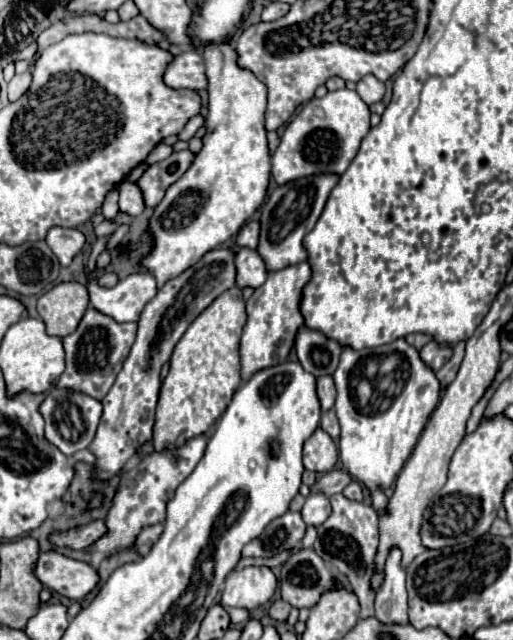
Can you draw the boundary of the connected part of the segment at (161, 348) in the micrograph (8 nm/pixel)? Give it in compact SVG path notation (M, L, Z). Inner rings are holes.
M215 249L205 253L195 265L185 269L181 275L169 279L153 301L147 303L139 317L137 339L131 347L129 357L123 363L111 391L101 401L103 417L97 429L89 451L95 455L93 471L99 481L109 481L117 473L123 471L127 461L137 455L143 443L151 441L151 429L155 423L155 405L159 397L161 385L161 369L169 361L177 341L185 333L185 329L193 323L193 319L217 299L223 291L235 285L235 263L233 253L227 249Z

